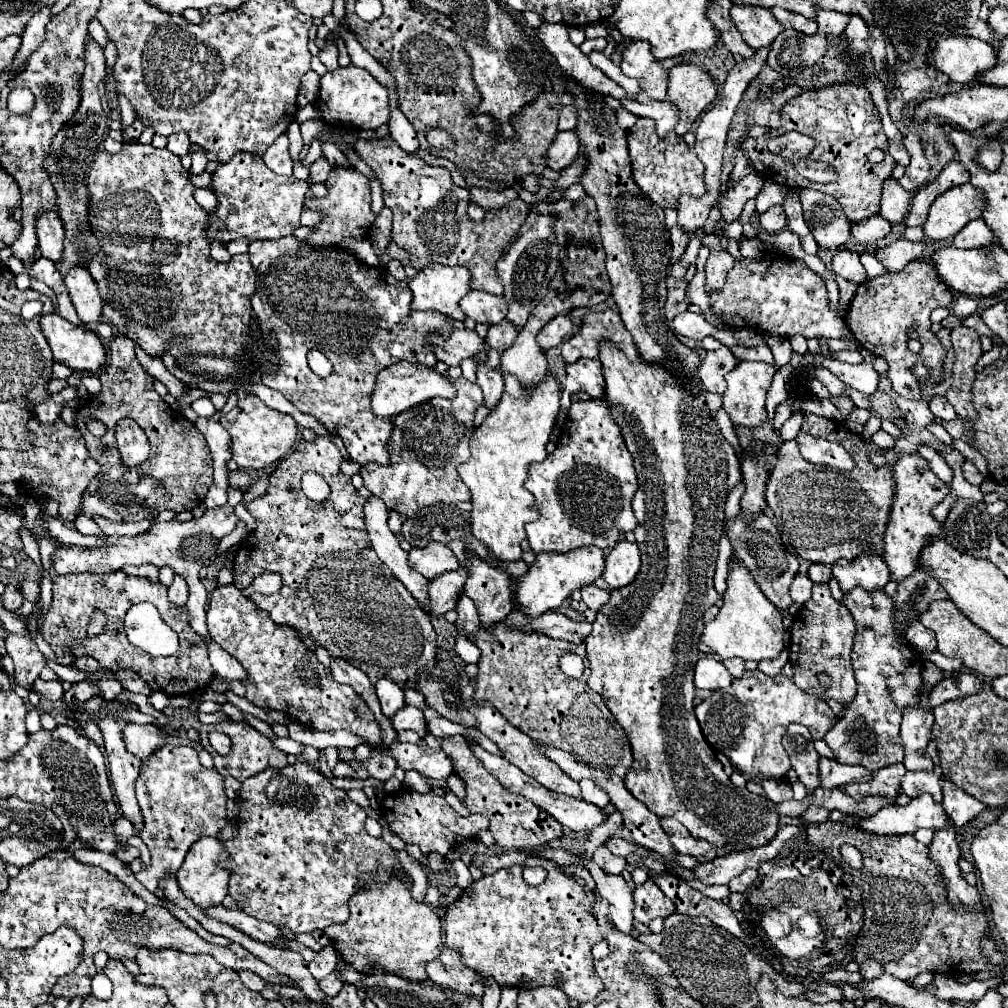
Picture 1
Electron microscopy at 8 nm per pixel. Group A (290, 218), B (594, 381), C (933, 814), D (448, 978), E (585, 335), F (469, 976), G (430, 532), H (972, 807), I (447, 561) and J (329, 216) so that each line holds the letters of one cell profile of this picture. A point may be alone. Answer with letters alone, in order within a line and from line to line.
A
B
C
D F
E
G
H
I
J

